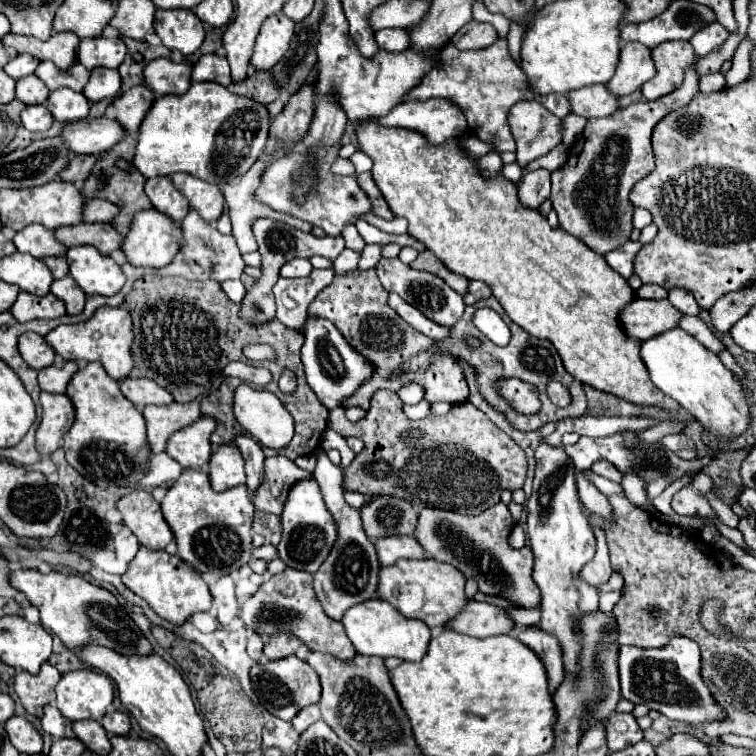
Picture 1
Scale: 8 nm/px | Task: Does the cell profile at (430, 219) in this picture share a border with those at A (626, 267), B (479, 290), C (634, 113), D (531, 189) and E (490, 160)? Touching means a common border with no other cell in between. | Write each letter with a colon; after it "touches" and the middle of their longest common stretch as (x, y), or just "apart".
A: touches (614, 269)
B: touches (484, 282)
C: touches (581, 241)
D: touches (521, 202)
E: touches (481, 174)

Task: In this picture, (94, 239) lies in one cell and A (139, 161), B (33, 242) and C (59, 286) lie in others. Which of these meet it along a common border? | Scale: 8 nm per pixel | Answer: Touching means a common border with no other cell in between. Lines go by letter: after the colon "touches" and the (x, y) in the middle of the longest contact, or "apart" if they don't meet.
A: apart
B: touches (59, 240)
C: apart

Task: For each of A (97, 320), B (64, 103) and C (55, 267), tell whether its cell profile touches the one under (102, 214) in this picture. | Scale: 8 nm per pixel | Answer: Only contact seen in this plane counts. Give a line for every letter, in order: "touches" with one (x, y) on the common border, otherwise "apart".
A: apart
B: apart
C: apart

